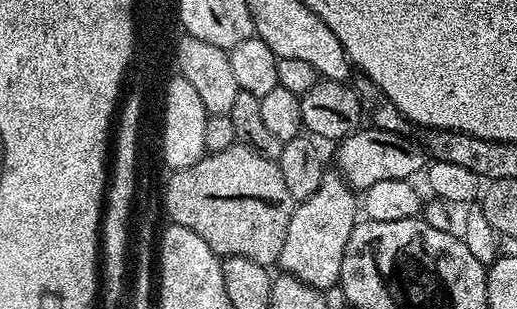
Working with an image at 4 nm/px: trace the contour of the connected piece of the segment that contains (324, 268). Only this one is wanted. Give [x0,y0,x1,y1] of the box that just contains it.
[277,173,359,293]

